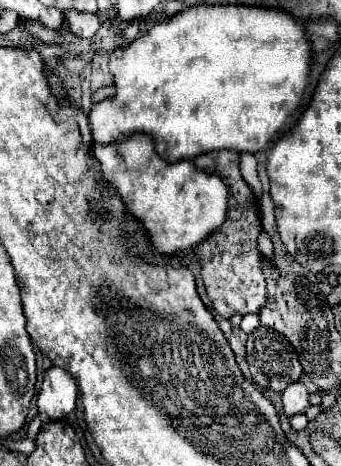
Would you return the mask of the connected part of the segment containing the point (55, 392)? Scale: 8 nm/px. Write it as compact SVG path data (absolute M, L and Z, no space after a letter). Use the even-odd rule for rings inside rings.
M51 368L45 372L41 392L37 396L37 408L53 422L63 420L75 410L75 396L75 380L63 368Z

